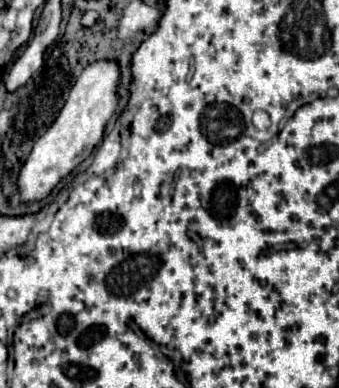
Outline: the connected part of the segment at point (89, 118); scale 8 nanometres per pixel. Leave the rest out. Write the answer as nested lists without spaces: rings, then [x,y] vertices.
[[[96,61],[88,65],[76,83],[70,89],[70,95],[60,109],[56,121],[52,127],[34,143],[30,155],[22,163],[18,177],[16,177],[16,187],[20,193],[20,203],[36,203],[46,199],[52,189],[66,177],[70,175],[92,151],[94,147],[102,141],[102,133],[106,123],[116,111],[116,87],[120,81],[120,71],[118,71],[116,61]]]

